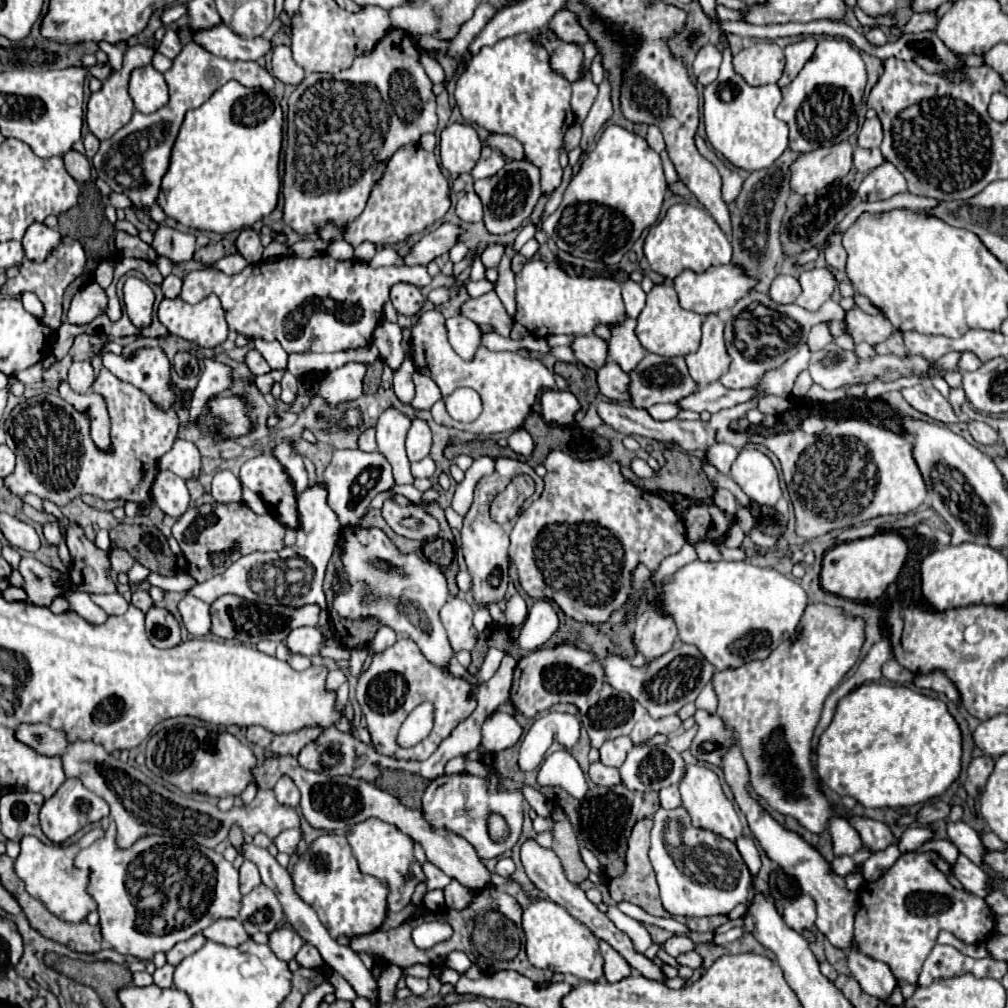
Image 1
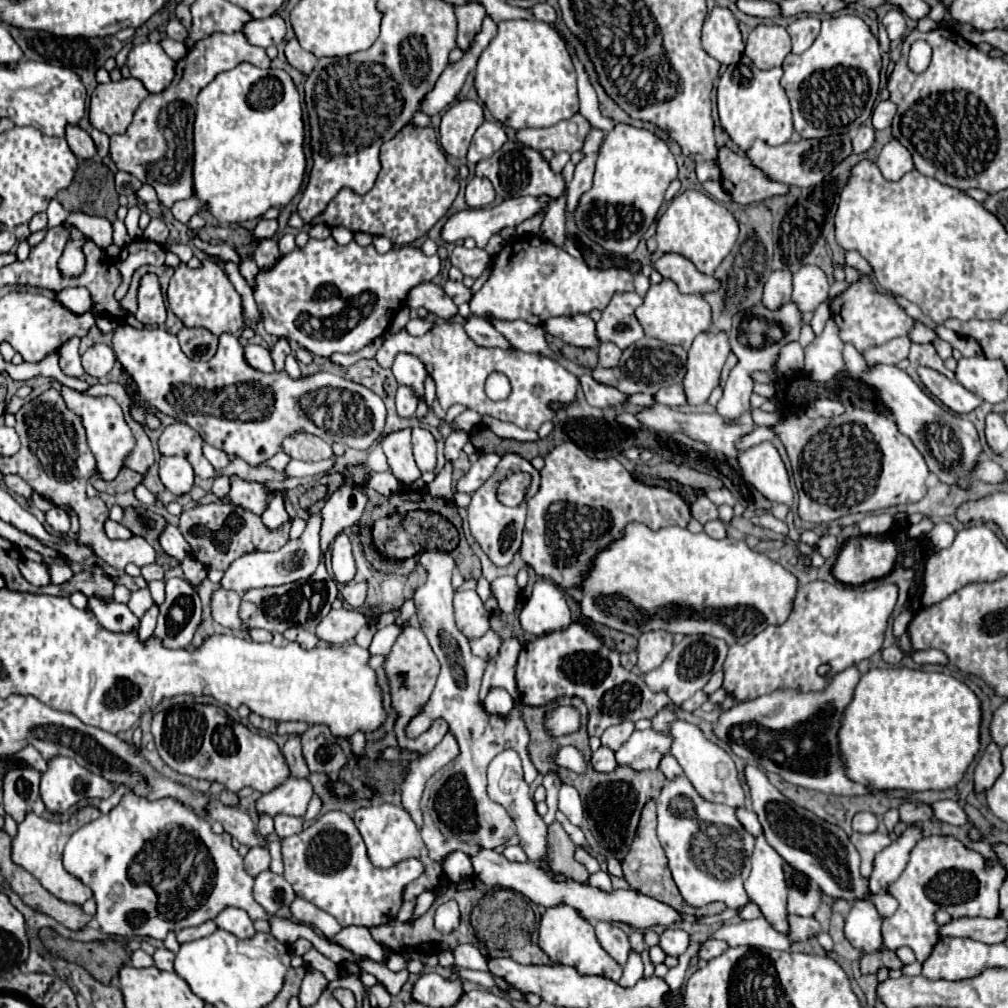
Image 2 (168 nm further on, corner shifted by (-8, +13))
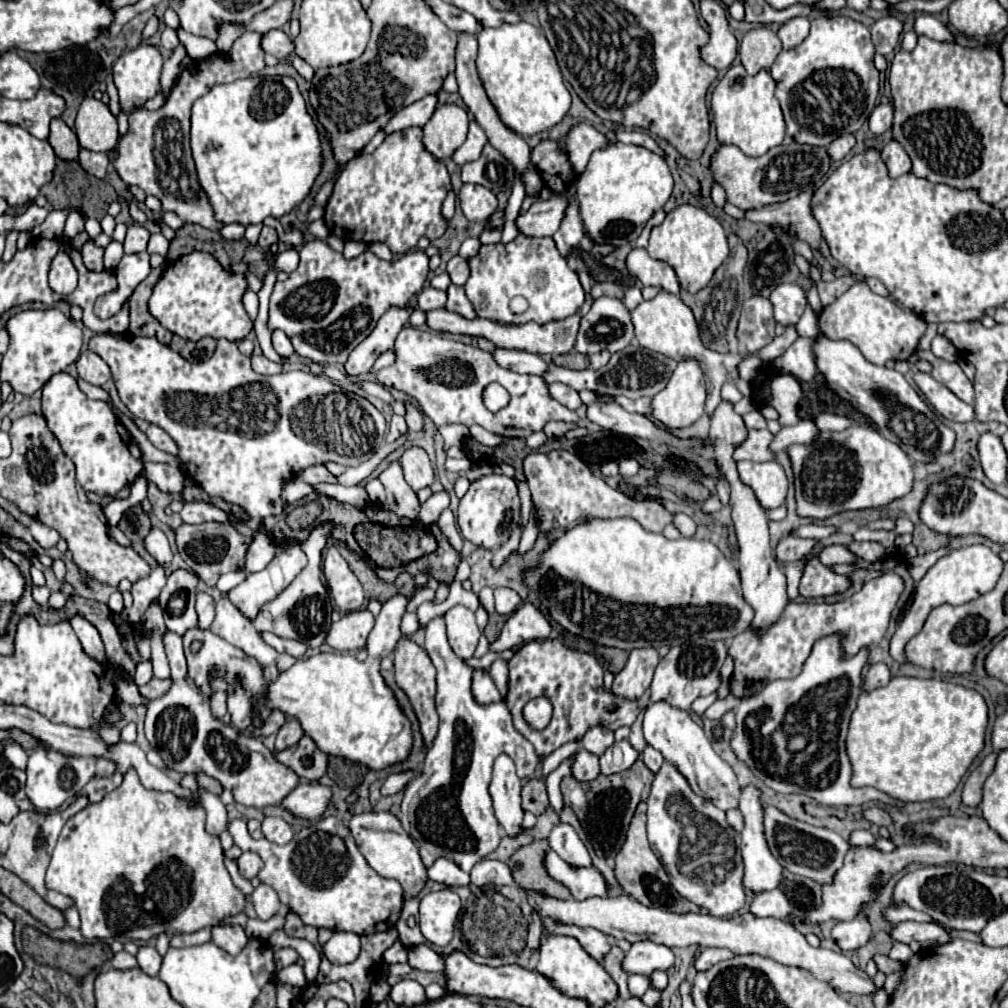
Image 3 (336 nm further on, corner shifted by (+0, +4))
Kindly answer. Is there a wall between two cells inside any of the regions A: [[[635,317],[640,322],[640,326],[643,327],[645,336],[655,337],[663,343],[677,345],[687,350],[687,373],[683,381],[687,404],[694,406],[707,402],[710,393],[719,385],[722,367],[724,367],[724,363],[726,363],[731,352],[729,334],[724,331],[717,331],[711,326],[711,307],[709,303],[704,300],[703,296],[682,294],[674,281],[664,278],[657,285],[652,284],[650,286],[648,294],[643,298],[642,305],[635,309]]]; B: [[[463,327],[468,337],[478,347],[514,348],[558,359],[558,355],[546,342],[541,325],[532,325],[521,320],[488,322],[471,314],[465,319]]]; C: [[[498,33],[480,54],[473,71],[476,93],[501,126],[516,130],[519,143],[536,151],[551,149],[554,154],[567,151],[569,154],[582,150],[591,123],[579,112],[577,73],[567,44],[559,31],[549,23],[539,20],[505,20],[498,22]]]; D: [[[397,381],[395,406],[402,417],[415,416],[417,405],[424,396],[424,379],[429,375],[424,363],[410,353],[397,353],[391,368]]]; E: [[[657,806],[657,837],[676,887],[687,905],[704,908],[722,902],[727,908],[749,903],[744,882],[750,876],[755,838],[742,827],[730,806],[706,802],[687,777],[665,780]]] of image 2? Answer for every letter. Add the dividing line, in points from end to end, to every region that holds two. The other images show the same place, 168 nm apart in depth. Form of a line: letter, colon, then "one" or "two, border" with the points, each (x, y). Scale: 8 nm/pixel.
A: two, border (711, 327), (702, 331), (691, 342), (688, 350)
B: two, border (491, 322), (501, 335), (511, 347)
C: two, border (579, 112), (550, 126), (525, 127), (516, 130)
D: two, border (398, 385), (408, 384), (420, 398)
E: one

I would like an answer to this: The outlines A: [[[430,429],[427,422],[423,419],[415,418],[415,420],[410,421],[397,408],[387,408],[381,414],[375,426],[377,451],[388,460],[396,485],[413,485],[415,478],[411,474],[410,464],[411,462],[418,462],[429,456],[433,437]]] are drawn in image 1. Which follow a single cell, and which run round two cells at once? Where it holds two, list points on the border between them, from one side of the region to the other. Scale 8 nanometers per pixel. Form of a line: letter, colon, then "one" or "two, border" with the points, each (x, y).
A: two, border (411, 421), (404, 441), (406, 457), (410, 463)

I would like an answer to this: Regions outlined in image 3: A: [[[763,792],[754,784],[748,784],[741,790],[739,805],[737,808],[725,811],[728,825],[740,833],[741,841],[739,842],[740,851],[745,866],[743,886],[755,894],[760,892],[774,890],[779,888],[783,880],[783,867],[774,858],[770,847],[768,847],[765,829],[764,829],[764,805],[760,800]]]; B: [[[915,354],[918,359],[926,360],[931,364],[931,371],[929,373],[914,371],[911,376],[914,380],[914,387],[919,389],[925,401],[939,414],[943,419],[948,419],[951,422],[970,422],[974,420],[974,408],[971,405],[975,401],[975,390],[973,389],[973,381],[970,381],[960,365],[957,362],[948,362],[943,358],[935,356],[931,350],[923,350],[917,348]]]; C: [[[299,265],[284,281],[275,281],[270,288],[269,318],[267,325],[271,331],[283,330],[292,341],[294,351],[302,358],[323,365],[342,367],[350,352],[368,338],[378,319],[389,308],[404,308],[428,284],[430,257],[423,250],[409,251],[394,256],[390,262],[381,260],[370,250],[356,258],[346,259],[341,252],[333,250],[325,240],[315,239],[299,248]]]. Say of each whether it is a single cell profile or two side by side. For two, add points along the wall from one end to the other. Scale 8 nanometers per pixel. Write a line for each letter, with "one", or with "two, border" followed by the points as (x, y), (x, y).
A: two, border (738, 808), (742, 817), (742, 827), (738, 832)
B: two, border (929, 372), (935, 379), (943, 383), (969, 404)
C: one

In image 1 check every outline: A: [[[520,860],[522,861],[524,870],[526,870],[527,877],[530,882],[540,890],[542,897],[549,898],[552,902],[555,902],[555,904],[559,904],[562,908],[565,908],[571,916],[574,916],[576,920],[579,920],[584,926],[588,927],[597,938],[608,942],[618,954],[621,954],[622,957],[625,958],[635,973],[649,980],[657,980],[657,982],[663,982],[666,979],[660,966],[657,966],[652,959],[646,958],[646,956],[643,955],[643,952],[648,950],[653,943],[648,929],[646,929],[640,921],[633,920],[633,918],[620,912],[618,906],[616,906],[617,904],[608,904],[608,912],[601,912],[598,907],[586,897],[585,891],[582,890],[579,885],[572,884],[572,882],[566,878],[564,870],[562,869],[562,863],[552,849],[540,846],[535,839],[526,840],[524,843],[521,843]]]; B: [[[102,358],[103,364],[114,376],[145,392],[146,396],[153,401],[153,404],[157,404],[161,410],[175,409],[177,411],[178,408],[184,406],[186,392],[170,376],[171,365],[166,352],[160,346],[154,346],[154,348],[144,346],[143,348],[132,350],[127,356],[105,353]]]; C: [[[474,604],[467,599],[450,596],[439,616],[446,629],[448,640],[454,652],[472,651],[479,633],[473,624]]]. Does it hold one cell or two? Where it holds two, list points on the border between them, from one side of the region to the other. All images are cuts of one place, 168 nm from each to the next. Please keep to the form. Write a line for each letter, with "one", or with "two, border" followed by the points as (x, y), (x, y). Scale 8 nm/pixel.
A: two, border (606, 913), (631, 941), (633, 947), (642, 953)
B: one
C: one

